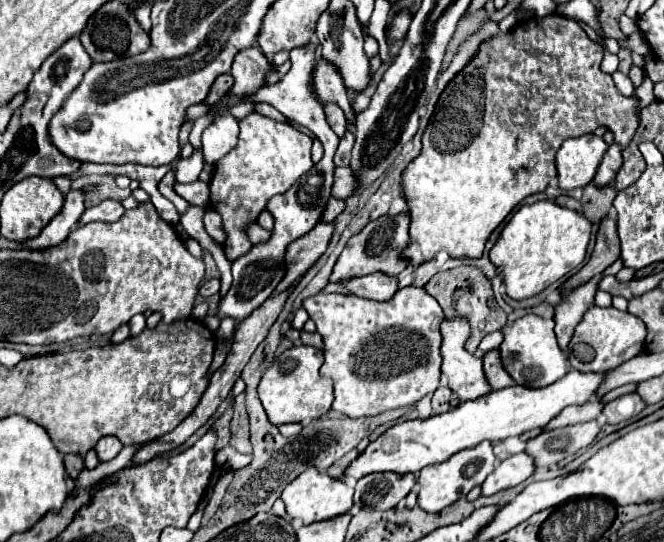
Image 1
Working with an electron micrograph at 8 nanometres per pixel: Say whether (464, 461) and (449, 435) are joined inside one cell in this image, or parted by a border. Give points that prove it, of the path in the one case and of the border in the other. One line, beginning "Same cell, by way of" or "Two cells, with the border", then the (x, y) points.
Two cells, with the border (416, 475), (430, 465), (437, 465), (447, 461), (454, 453), (474, 448), (482, 441), (492, 442)

